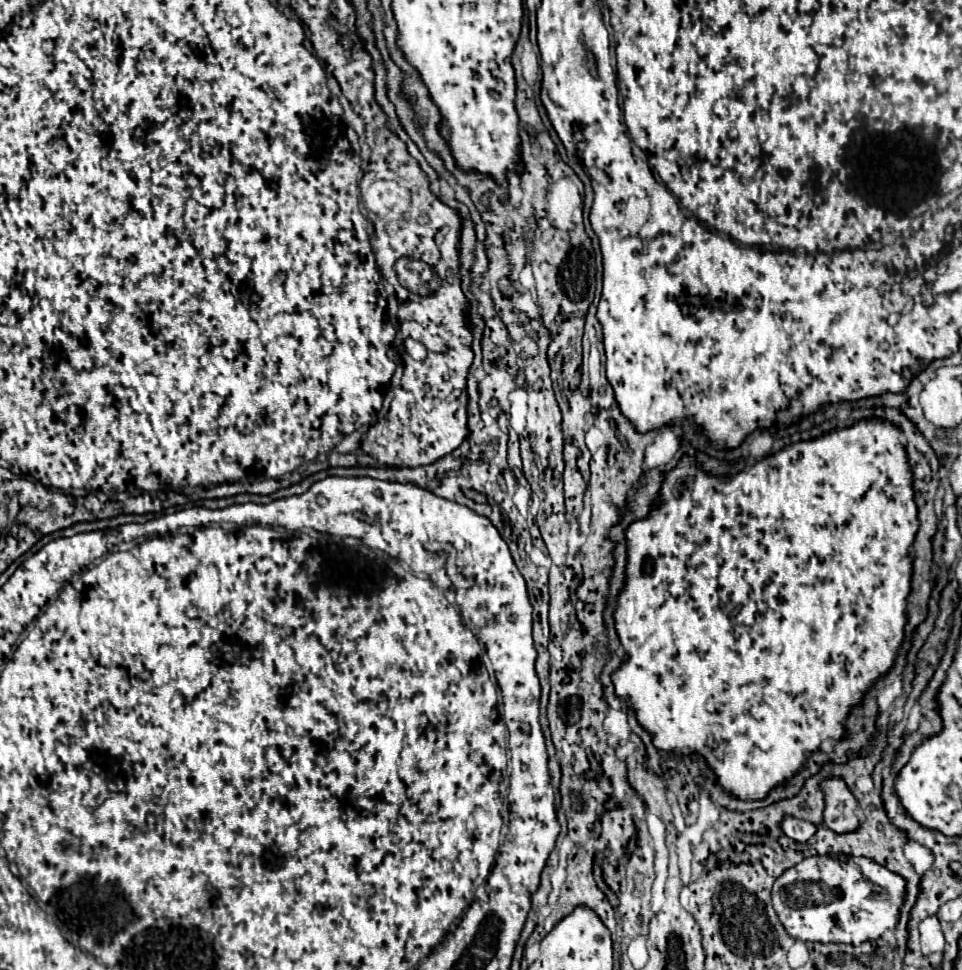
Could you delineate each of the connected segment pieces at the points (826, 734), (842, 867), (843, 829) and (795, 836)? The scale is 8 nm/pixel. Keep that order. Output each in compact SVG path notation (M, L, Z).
M864 418L848 428L834 428L832 432L826 432L818 438L812 438L812 440L802 440L802 442L794 442L790 446L784 446L778 454L770 454L766 456L764 460L756 462L754 466L750 466L748 470L742 470L730 478L726 476L714 476L714 474L708 474L700 468L700 464L696 462L694 456L688 456L684 454L678 464L668 470L664 474L664 480L662 480L662 486L660 486L660 500L656 500L656 504L652 506L652 510L648 512L646 518L642 520L636 520L628 526L626 530L626 570L624 570L624 586L618 594L618 604L616 604L616 610L614 610L614 628L618 632L618 638L620 638L620 644L626 652L626 660L622 662L622 666L612 674L612 682L614 682L614 690L616 690L616 696L626 700L628 706L634 710L636 714L636 720L640 722L640 726L652 736L652 744L656 746L658 752L664 752L664 754L672 754L672 756L690 756L690 754L698 754L706 760L706 764L710 766L710 770L716 774L716 780L718 780L718 786L724 790L724 792L730 792L734 794L736 798L740 800L764 800L774 788L778 788L780 784L786 784L790 782L798 772L804 770L806 766L806 752L812 754L812 752L818 752L820 744L826 740L826 738L832 738L832 740L844 740L846 738L846 726L844 726L844 720L848 718L848 714L852 712L854 706L858 706L862 702L862 698L866 696L866 692L880 680L884 678L890 668L894 666L896 662L896 656L898 656L898 650L904 642L904 626L908 622L908 596L910 596L910 590L912 590L912 554L910 554L910 548L914 544L914 538L916 538L916 532L920 528L920 520L918 520L918 506L914 502L914 486L912 486L912 468L910 468L910 462L908 462L908 452L906 452L906 442L904 442L904 434L902 430L884 420L884 418Z
M824 854L824 856L810 856L796 864L794 868L786 870L772 888L774 910L788 930L788 934L796 940L806 942L822 942L822 944L854 944L860 946L862 942L874 942L882 938L886 930L894 930L900 920L900 908L906 898L906 880L888 870L886 866L874 862L872 858L864 856L848 856L848 854Z
M824 780L822 788L826 792L824 824L836 834L856 832L860 828L860 818L856 816L858 802L842 780Z
M784 818L782 830L788 838L796 842L808 842L818 832L818 826L806 820L798 820L798 818Z

